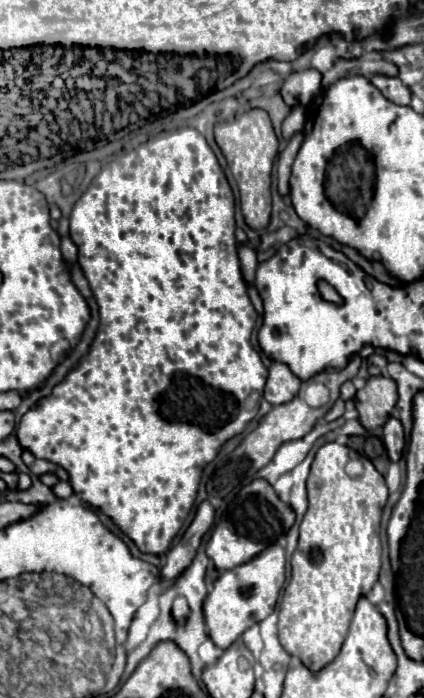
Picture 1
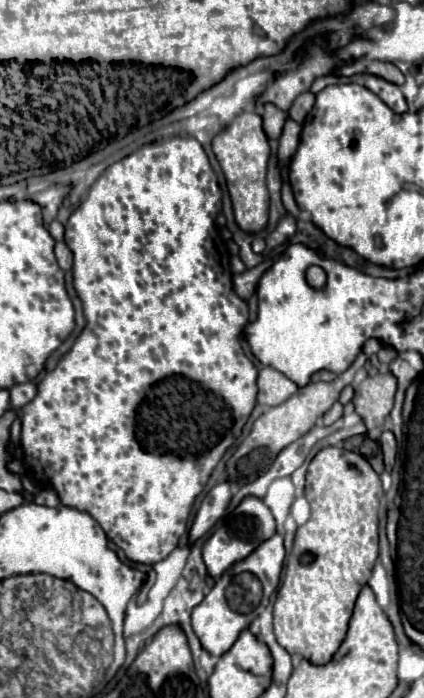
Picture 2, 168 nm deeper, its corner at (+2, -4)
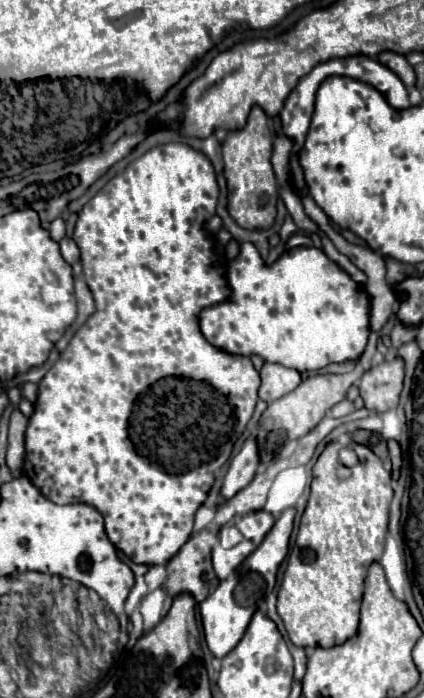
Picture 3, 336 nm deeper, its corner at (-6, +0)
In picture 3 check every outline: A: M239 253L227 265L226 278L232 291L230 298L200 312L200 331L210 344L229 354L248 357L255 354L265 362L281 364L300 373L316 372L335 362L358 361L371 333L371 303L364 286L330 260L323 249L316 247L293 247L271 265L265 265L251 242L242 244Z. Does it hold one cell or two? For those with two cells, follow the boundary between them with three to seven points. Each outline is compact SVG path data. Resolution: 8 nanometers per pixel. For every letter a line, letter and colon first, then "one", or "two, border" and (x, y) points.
A: one

